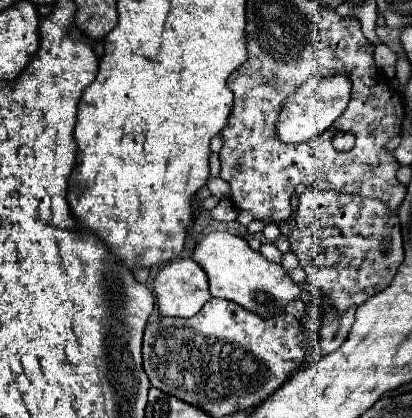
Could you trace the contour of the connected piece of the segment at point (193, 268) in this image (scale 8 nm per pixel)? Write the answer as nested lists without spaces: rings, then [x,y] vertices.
[[[191,257],[187,259],[175,259],[161,267],[161,271],[155,277],[155,295],[157,295],[157,305],[161,315],[165,317],[191,317],[201,311],[201,307],[211,299],[209,293],[209,281],[207,273],[197,265]]]

